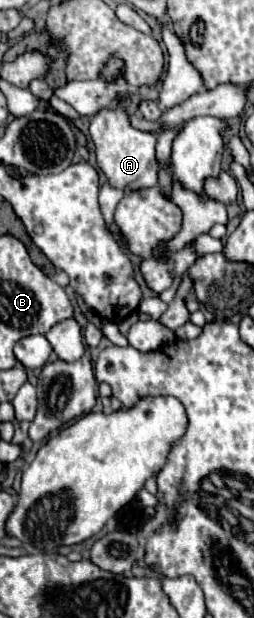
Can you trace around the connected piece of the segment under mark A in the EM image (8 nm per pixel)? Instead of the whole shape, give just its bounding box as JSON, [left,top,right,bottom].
[90,105,158,191]

